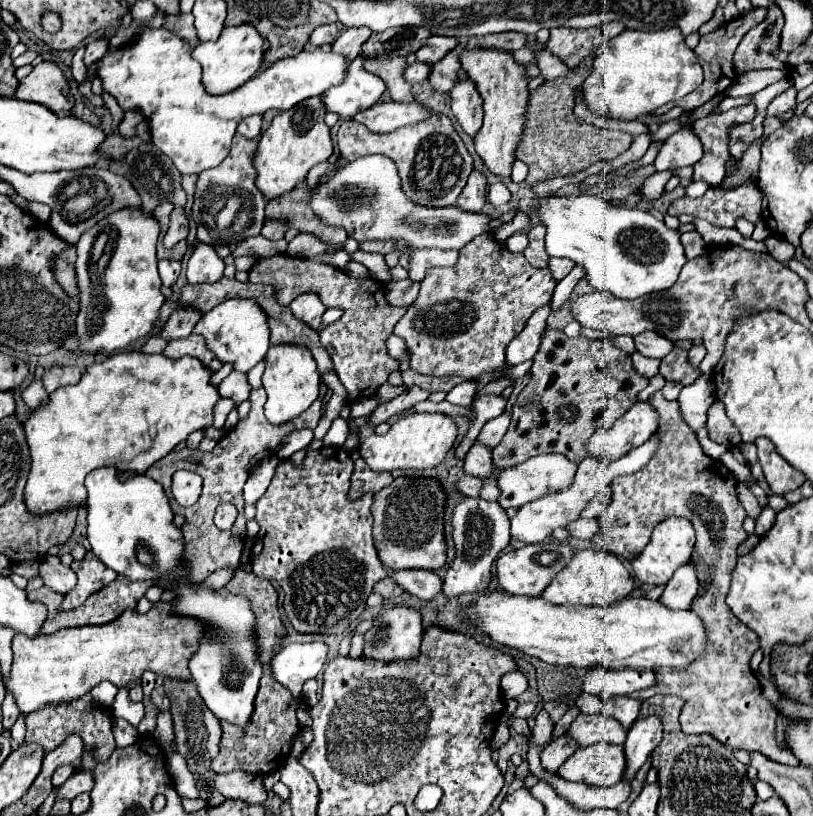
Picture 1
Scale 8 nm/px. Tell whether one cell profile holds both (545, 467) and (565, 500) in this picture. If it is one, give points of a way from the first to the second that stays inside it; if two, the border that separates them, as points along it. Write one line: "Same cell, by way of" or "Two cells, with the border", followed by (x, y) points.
Two cells, with the border (518, 509), (522, 505), (531, 503), (536, 499), (542, 499), (542, 497), (550, 495), (550, 493), (565, 491), (573, 483), (578, 464)

